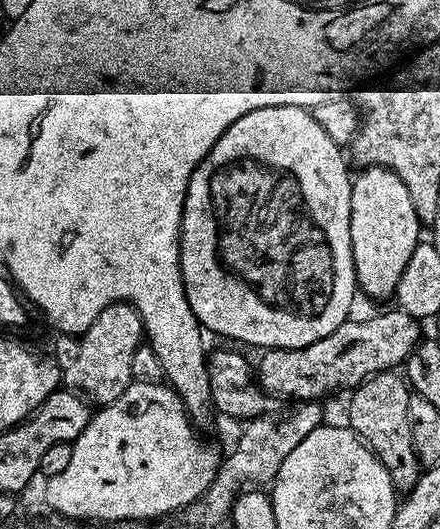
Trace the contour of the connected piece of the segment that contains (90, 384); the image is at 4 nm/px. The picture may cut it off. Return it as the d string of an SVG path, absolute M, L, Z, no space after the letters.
M113 303L92 321L87 331L82 332L78 343L78 356L74 359L74 367L78 370L77 390L84 393L87 400L98 405L116 401L124 389L134 379L132 373L132 353L143 346L144 332L142 318L133 303Z

